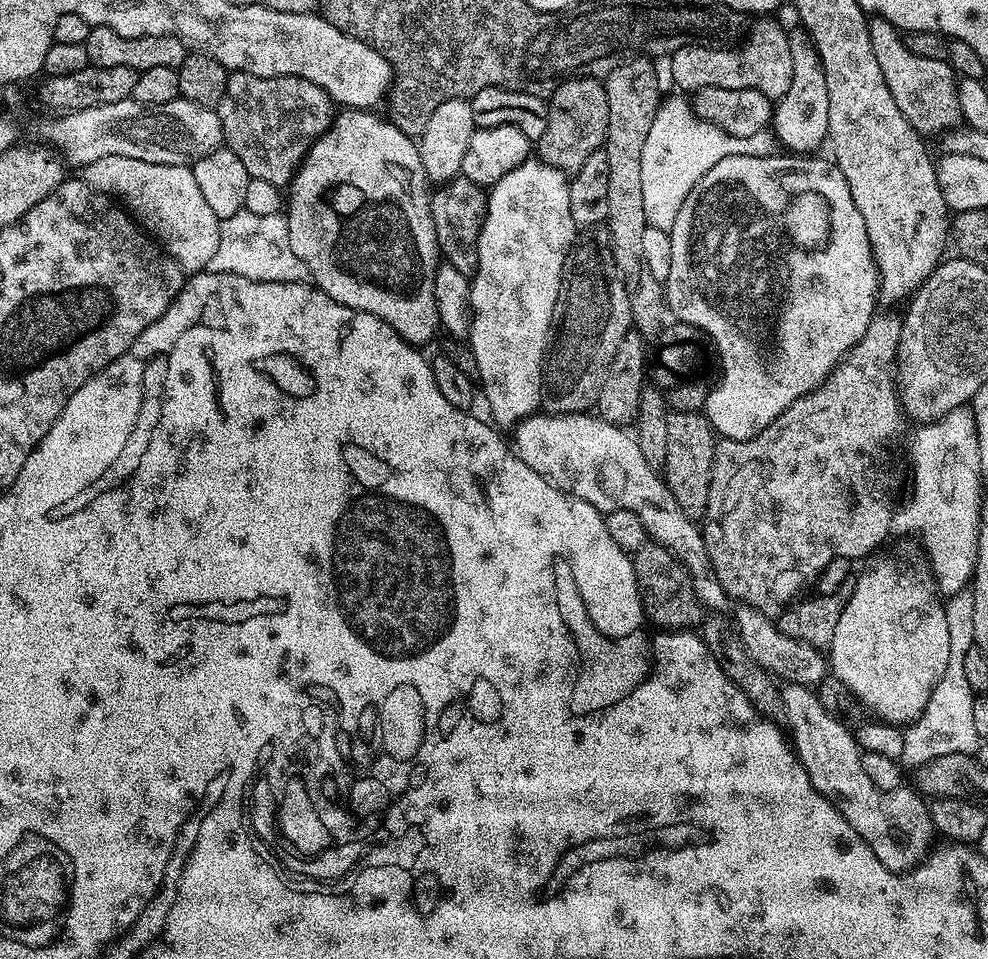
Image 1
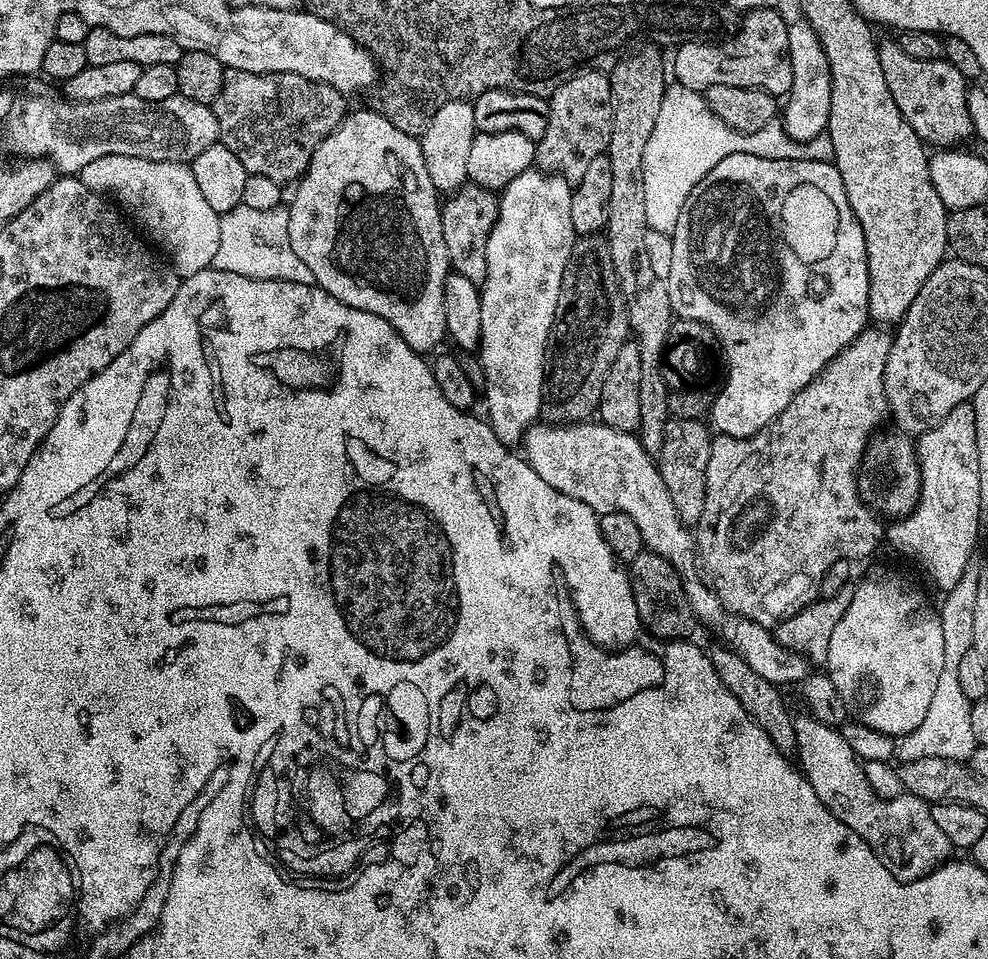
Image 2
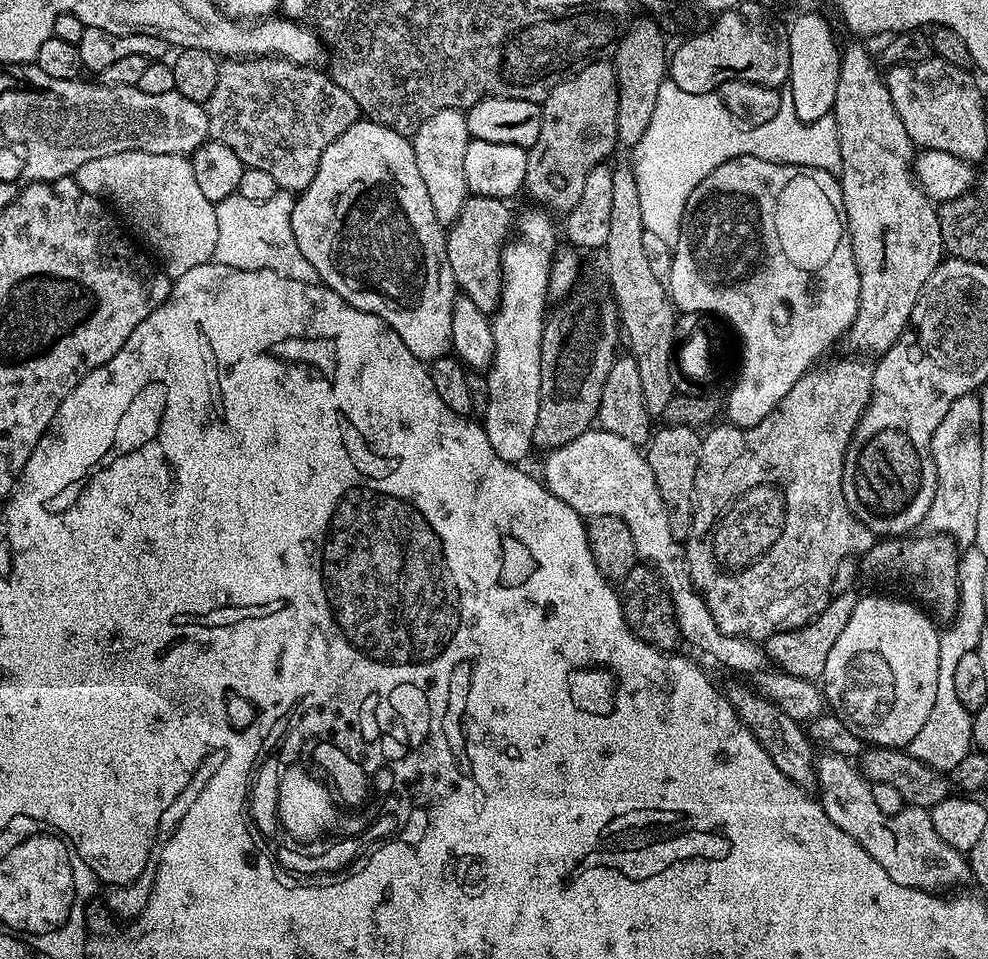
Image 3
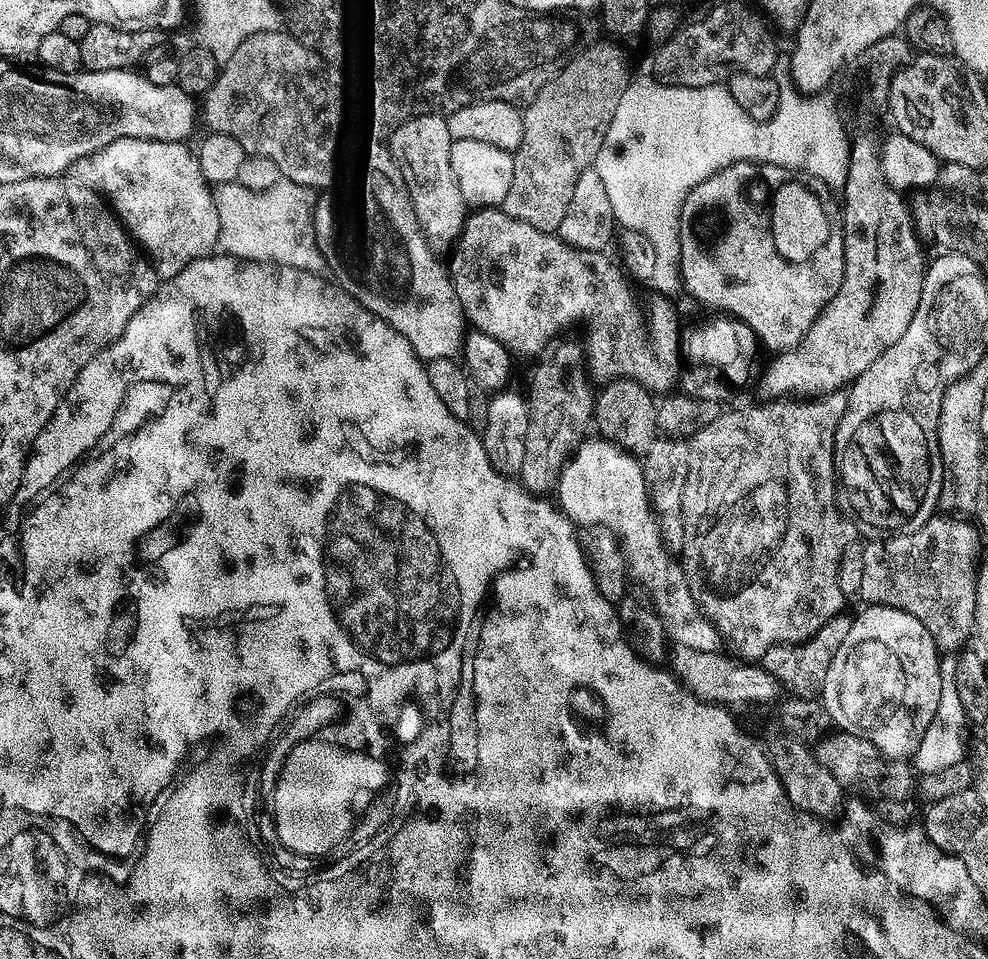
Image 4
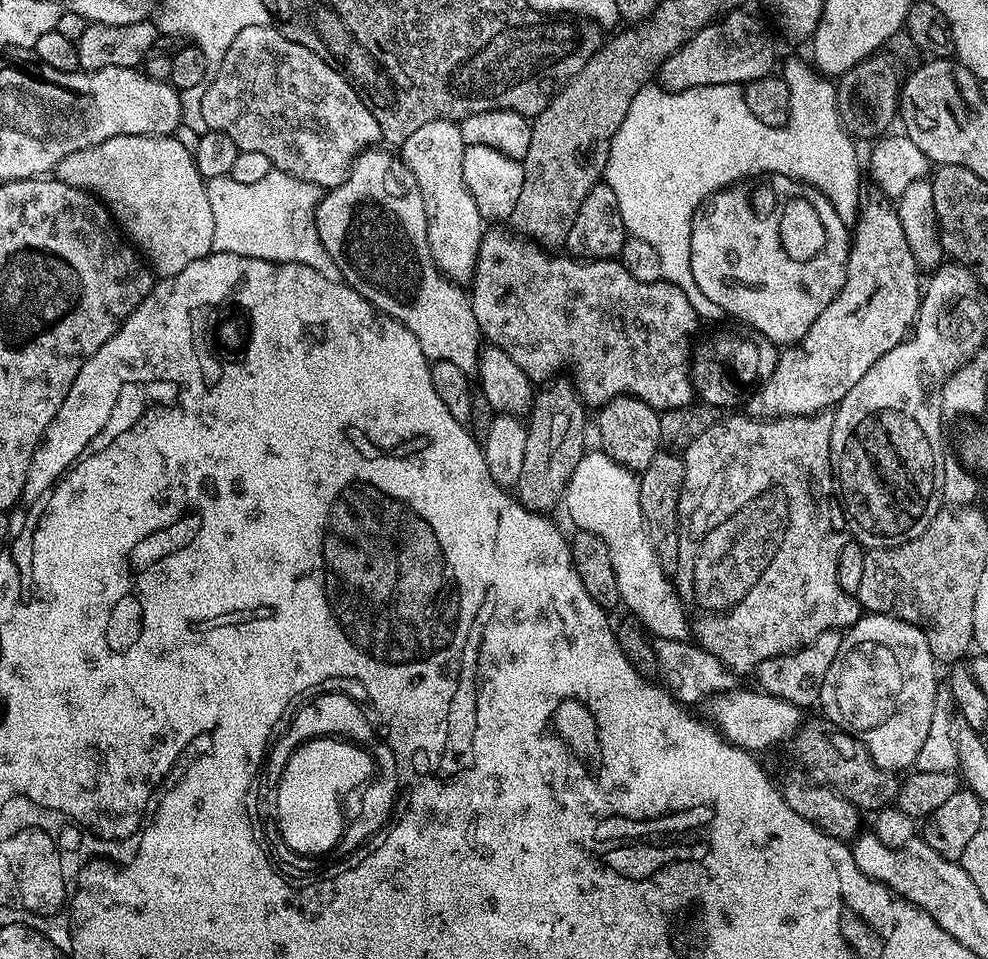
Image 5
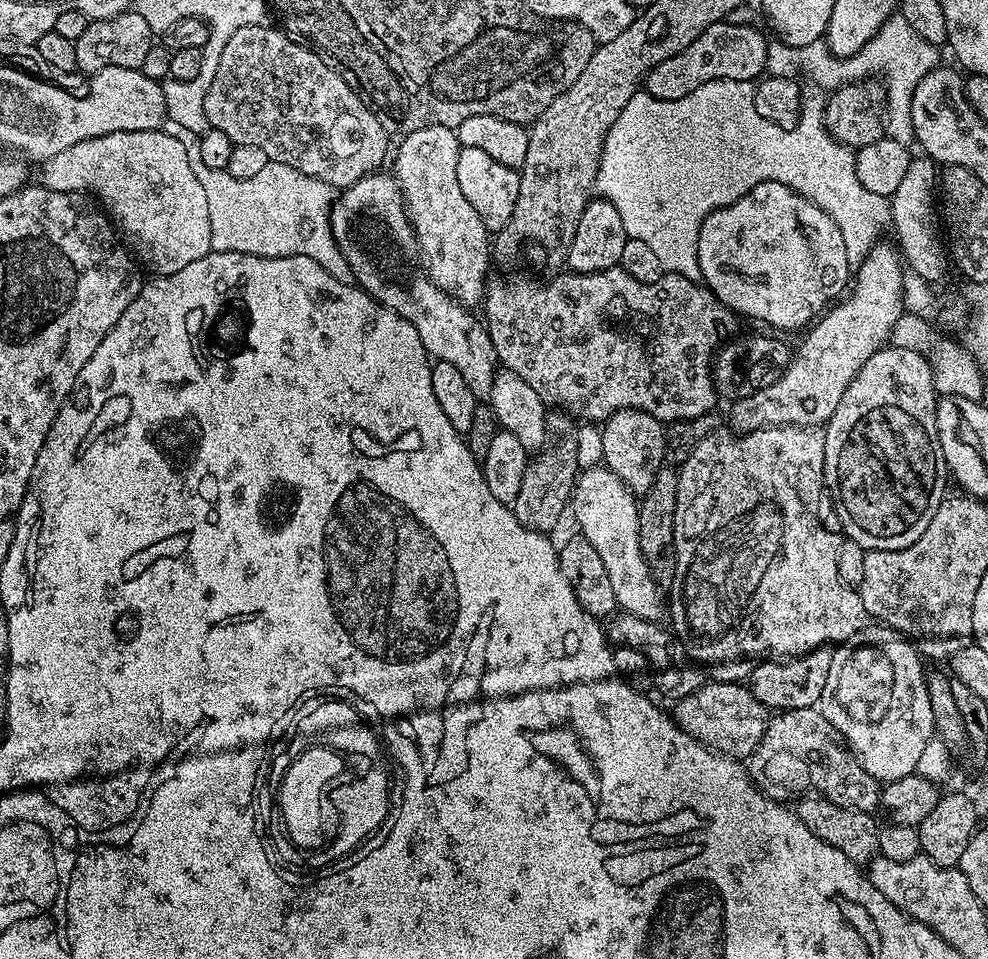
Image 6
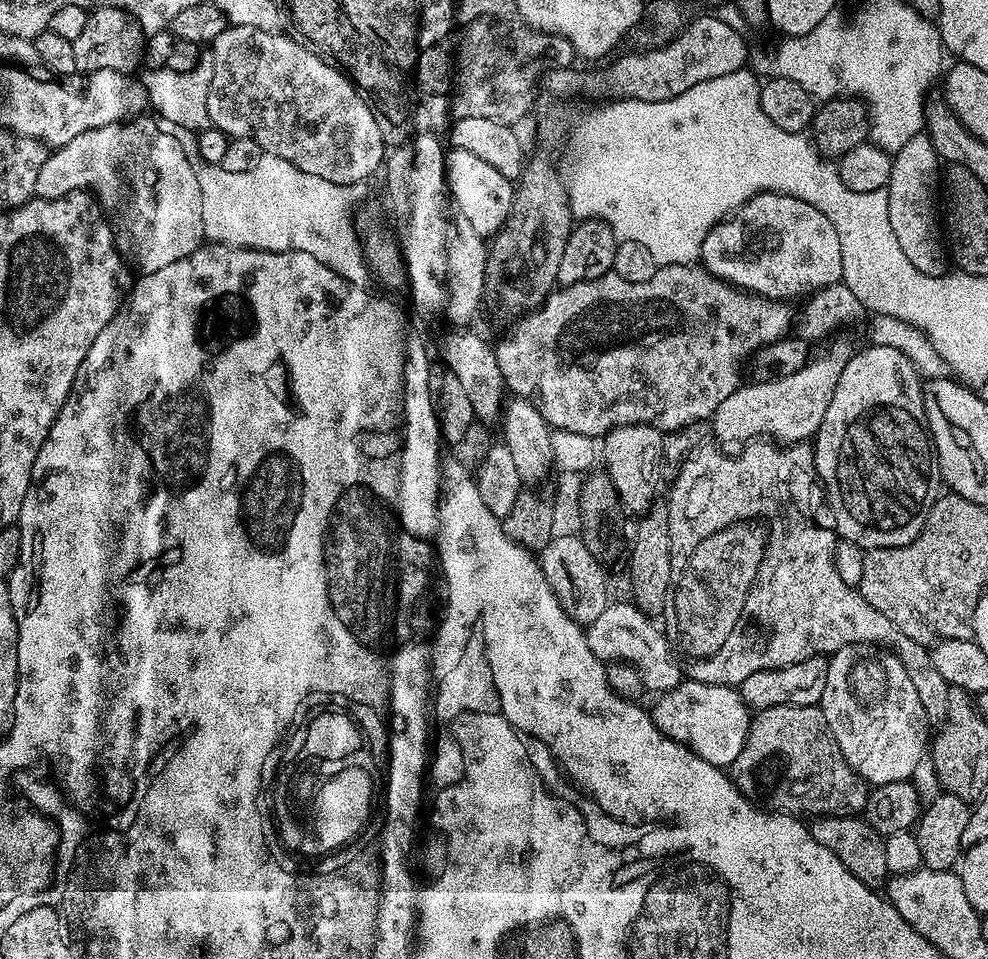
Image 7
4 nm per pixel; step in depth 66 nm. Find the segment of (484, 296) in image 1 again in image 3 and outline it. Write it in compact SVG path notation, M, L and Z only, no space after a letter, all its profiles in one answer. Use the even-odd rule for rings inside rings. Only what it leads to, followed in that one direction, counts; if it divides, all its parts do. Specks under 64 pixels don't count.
M532 206L529 212L524 212L521 216L519 213L518 231L502 249L500 269L504 275L504 285L500 287L500 302L491 317L494 358L492 367L486 372L489 405L482 423L486 438L490 438L490 446L494 446L494 454L514 465L524 462L520 460L527 458L528 451L533 451L536 438L542 390L542 334L546 313L550 308L548 283L552 262L558 251L558 224L551 218L553 219L540 206Z

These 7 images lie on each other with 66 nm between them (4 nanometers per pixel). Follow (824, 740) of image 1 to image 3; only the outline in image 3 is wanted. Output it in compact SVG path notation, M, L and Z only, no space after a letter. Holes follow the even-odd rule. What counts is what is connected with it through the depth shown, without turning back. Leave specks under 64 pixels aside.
M825 751L816 762L816 788L818 799L826 810L830 822L838 830L846 830L894 882L907 888L925 890L952 890L970 876L965 853L946 846L938 830L934 830L932 814L926 808L905 806L898 814L884 814L874 806L872 784L849 757L838 752ZM948 888L948 889L940 889Z

